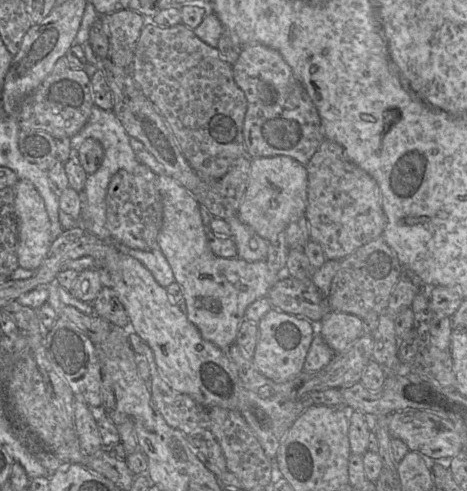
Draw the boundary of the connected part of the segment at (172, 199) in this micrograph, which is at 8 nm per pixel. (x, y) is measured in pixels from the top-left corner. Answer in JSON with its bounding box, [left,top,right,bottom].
[157,175,290,352]

